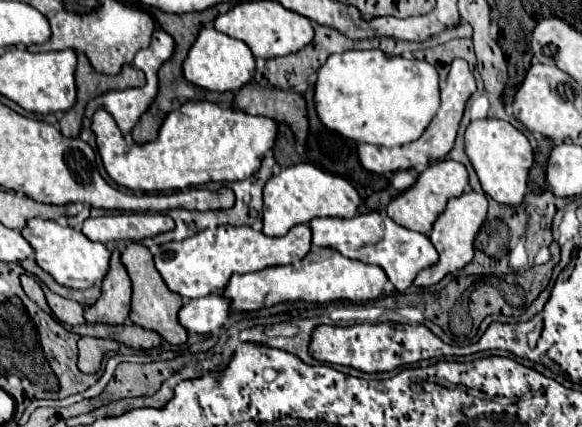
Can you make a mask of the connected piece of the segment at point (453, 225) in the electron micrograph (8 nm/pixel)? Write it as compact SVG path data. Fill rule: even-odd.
M474 190L470 192L464 192L462 196L458 198L452 198L448 200L448 206L446 210L438 216L438 220L434 222L434 228L432 228L432 234L430 234L430 242L434 244L434 248L438 250L440 258L434 266L430 268L424 268L416 280L414 280L414 286L432 286L436 282L440 282L446 274L454 272L454 270L460 270L464 268L472 256L474 256L474 238L482 226L482 222L486 220L486 208L488 208L488 200L484 194L478 194Z

